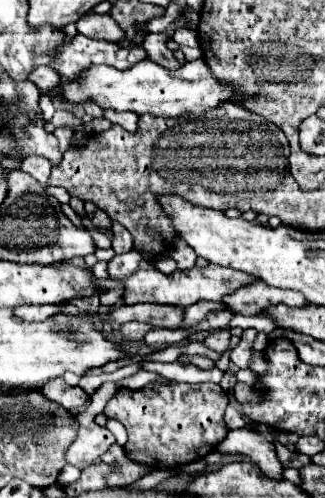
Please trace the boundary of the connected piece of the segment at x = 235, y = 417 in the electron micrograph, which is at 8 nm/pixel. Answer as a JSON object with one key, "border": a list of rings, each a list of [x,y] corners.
{"border":[[[228,405],[224,414],[224,421],[226,422],[226,427],[228,430],[244,427],[246,422],[242,417],[243,415],[241,412],[237,411],[235,408],[233,408],[233,406]]]}

